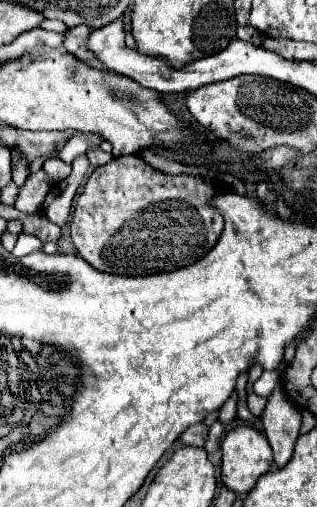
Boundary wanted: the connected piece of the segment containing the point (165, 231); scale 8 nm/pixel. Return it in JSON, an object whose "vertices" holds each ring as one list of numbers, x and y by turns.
{"vertices":[[136,154,114,158,90,172,84,190,76,200,74,216,70,222,70,236,78,254,100,272,126,276,172,272,198,262,220,238,224,220,220,212,210,206,210,198,214,194,218,194,218,186,208,178,186,174,170,176,154,170]]}

